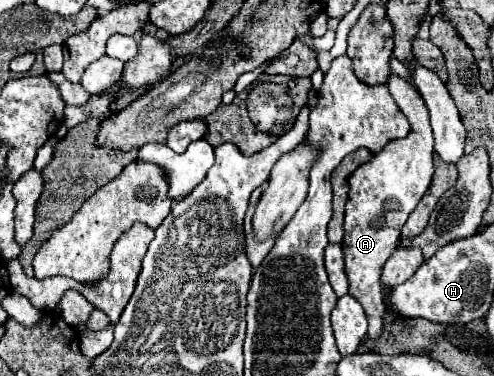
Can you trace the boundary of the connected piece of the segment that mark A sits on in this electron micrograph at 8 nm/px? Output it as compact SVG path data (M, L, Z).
M392 75L388 81L388 91L392 93L396 105L410 121L410 133L404 139L390 141L372 161L360 165L348 179L350 193L346 203L346 217L344 217L344 241L342 251L346 259L346 275L350 281L350 295L364 307L370 327L368 337L378 339L380 331L384 329L384 315L386 307L382 301L382 283L380 283L380 269L384 267L386 259L398 247L400 229L404 227L410 211L418 205L422 195L428 191L432 181L432 153L434 153L434 139L428 119L428 109L418 95L418 91L402 77Z

